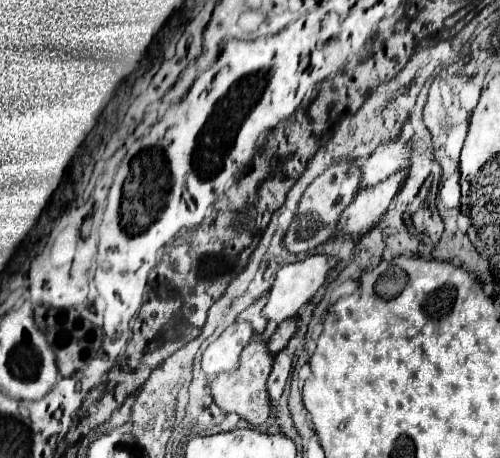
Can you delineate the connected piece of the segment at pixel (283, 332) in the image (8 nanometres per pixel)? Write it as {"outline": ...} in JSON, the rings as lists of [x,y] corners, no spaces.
{"outline":[[[288,318],[284,324],[278,326],[278,330],[274,332],[274,336],[268,340],[268,348],[272,354],[278,354],[294,336],[296,332],[296,318]]]}

